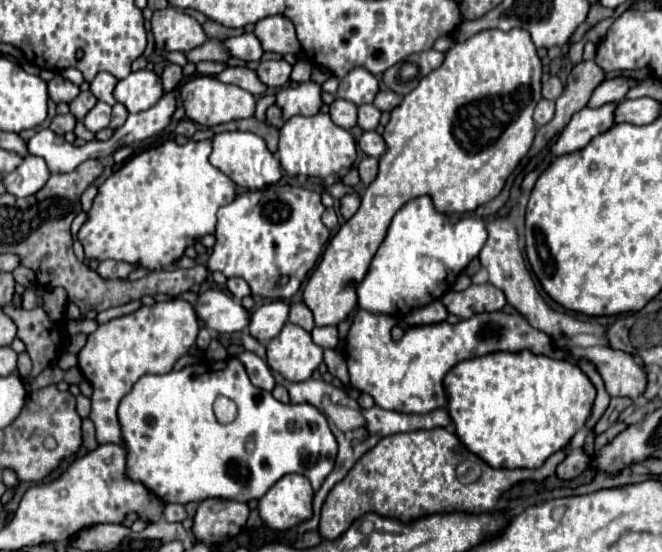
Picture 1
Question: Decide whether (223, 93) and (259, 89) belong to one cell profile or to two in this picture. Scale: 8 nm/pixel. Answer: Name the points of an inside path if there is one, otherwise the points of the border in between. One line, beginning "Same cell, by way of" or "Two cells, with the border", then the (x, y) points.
Two cells, with the border (218, 75), (218, 79), (221, 82), (235, 84), (235, 86), (243, 88), (243, 90), (250, 92), (257, 98)

